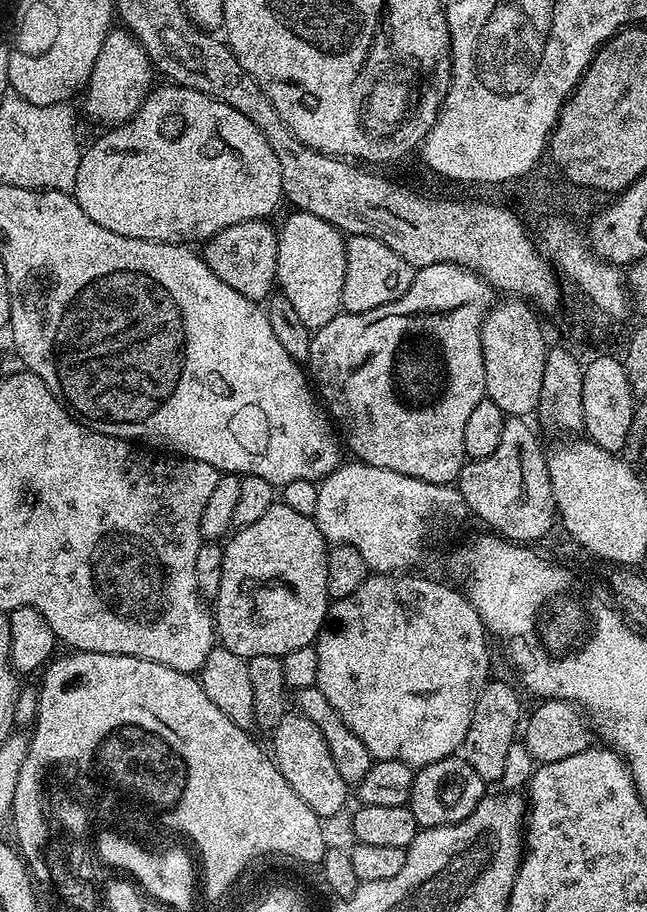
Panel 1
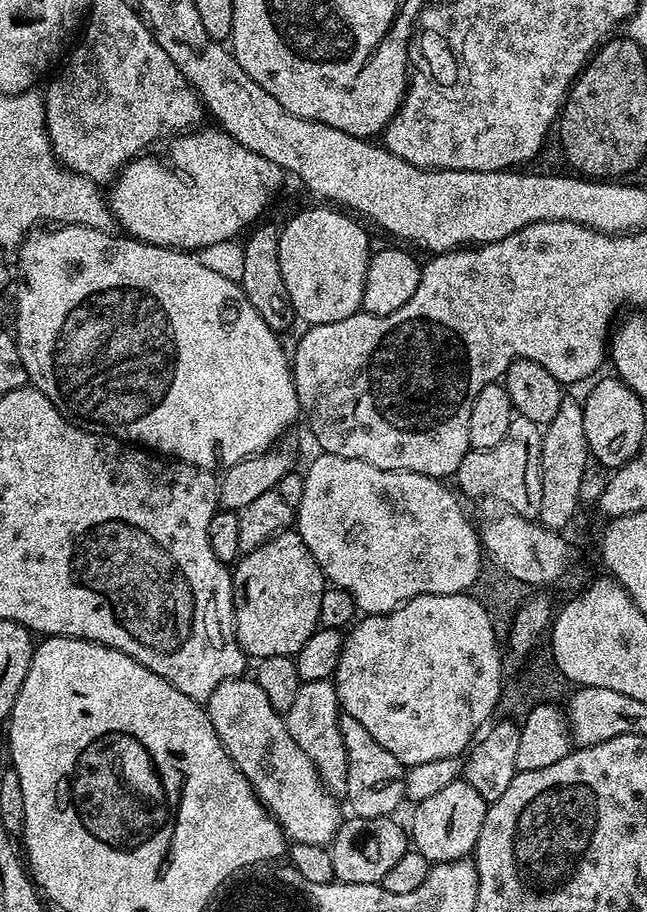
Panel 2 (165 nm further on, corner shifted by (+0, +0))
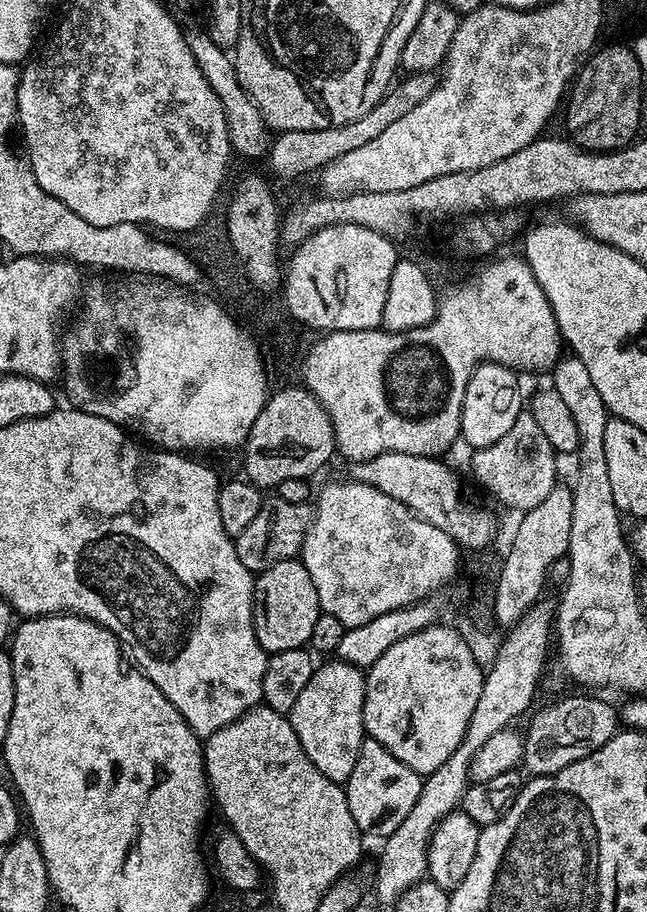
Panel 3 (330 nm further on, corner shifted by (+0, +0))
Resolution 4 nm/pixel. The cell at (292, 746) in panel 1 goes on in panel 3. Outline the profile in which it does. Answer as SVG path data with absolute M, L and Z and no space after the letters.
M329 660L329 664L321 663L317 667L310 682L306 682L302 689L302 695L286 715L290 726L294 726L294 734L298 734L298 742L302 742L302 750L306 750L306 758L310 758L326 778L343 786L350 778L350 770L354 770L354 762L358 762L358 750L366 739L365 673L341 660Z

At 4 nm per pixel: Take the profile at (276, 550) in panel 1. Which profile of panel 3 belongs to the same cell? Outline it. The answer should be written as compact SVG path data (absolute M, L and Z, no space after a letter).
M297 558L274 562L274 566L259 573L255 581L252 599L254 634L265 652L271 654L305 647L310 634L314 634L314 622L318 622L321 611L318 590L314 590L310 570L306 570L304 561Z

